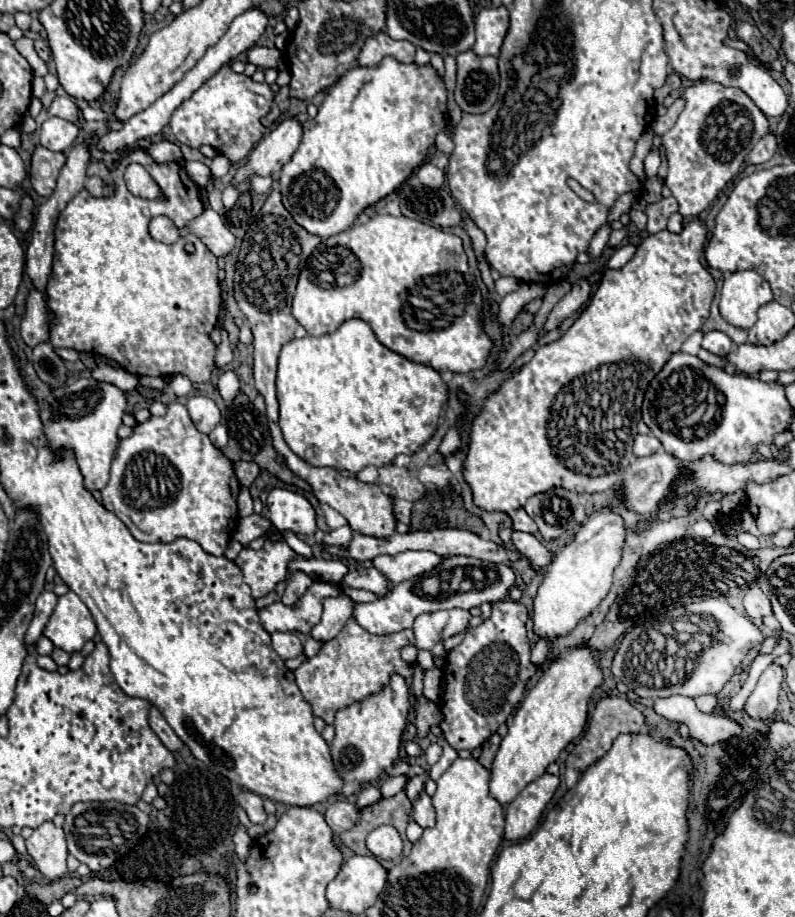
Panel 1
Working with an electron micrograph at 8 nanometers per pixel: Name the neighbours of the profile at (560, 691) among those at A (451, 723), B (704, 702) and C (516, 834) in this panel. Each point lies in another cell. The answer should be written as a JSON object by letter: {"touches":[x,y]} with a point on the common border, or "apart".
{"A":{"touches":[520,702]},"B":"apart","C":{"touches":[526,785]}}

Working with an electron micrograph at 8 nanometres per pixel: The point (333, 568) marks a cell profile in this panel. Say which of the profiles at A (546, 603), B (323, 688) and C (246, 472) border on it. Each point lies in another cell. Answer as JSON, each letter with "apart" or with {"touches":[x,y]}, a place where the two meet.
{"A":"apart","B":"apart","C":"apart"}

